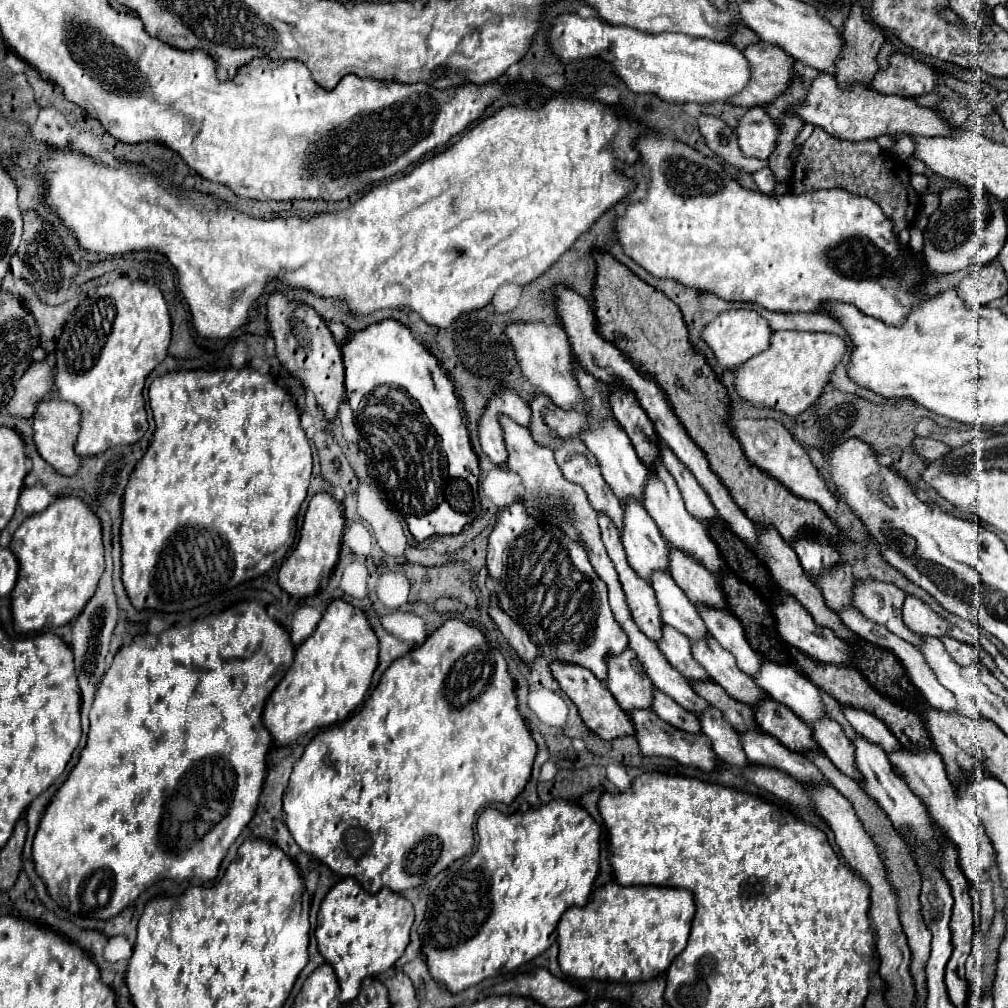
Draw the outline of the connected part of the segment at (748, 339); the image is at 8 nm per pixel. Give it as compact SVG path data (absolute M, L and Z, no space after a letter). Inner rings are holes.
M748 308L728 310L728 312L718 314L702 332L704 342L712 348L718 364L724 368L738 368L752 356L768 350L770 336L772 336L772 328L770 328L768 320L764 316L760 316L756 310L748 310Z

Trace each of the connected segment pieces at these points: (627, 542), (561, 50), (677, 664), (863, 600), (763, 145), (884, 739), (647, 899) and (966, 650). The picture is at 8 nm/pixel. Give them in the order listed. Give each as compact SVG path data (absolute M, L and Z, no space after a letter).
M634 498L622 500L622 508L624 508L624 526L620 536L622 546L636 574L648 580L648 576L654 570L666 570L668 544L638 500Z
M562 14L554 20L550 30L554 52L572 62L588 56L602 56L614 64L616 74L632 92L656 94L666 102L686 104L716 104L728 102L740 94L750 82L750 64L746 56L732 44L712 42L706 38L692 38L684 34L644 34L626 26L612 26L598 18L582 20L576 14Z
M664 624L662 638L656 644L658 650L662 650L662 656L670 662L670 666L674 666L678 672L684 672L690 680L708 678L708 674L702 668L698 668L698 664L690 654L690 640L678 630Z
M856 580L852 592L854 608L860 610L868 620L886 626L890 632L908 640L910 644L920 642L920 638L914 632L910 632L900 618L900 608L906 594L898 590L894 584L878 580Z
M750 108L736 128L740 150L758 160L768 160L770 154L776 150L778 130L774 120L766 114L764 108Z
M840 706L844 718L850 722L850 726L864 738L868 738L874 744L880 744L884 750L896 750L900 742L892 736L892 732L886 728L882 720L878 720L874 714L868 714L866 710L860 708L850 708L850 706Z
M608 882L592 892L586 906L568 908L558 922L558 962L566 976L572 978L600 978L600 980L624 980L644 982L664 974L670 962L684 950L690 924L696 914L694 894L684 888L668 886L620 886Z
M942 638L942 644L946 646L946 652L958 662L958 666L970 666L976 662L976 646L964 644L952 638Z

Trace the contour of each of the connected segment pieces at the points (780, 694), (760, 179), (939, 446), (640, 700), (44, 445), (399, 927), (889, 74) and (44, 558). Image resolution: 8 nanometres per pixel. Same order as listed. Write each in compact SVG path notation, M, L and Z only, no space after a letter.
M762 662L760 670L752 678L772 700L794 710L794 714L798 714L804 722L814 722L826 716L820 690L798 674L794 666Z
M770 168L758 170L758 174L754 174L754 180L756 180L760 192L764 192L764 194L772 194L772 192L774 192L774 186L776 186L776 182L778 182L778 180L774 178L774 174L772 174Z
M916 438L914 440L914 450L924 456L928 462L936 462L938 458L942 458L946 452L950 452L950 446L946 446L940 440L934 438Z
M630 648L608 660L608 676L604 684L614 698L618 698L622 710L650 708L652 684Z
M44 400L36 406L32 420L34 420L32 424L34 442L36 442L40 456L62 476L76 474L82 458L74 454L74 440L78 438L78 430L82 428L82 412L74 404L64 402L64 400Z
M344 878L326 894L314 934L320 954L336 972L342 1002L356 998L358 986L366 976L378 976L394 966L410 942L412 922L412 904L404 896L386 888L378 894L368 894L358 882L354 882L354 878Z
M894 54L890 56L888 68L884 72L876 72L872 88L880 94L918 98L936 88L936 78L926 64L904 54Z
M60 496L44 512L28 516L14 532L10 550L18 556L20 574L12 590L12 618L20 634L46 626L64 626L94 596L104 566L102 524L78 496Z

